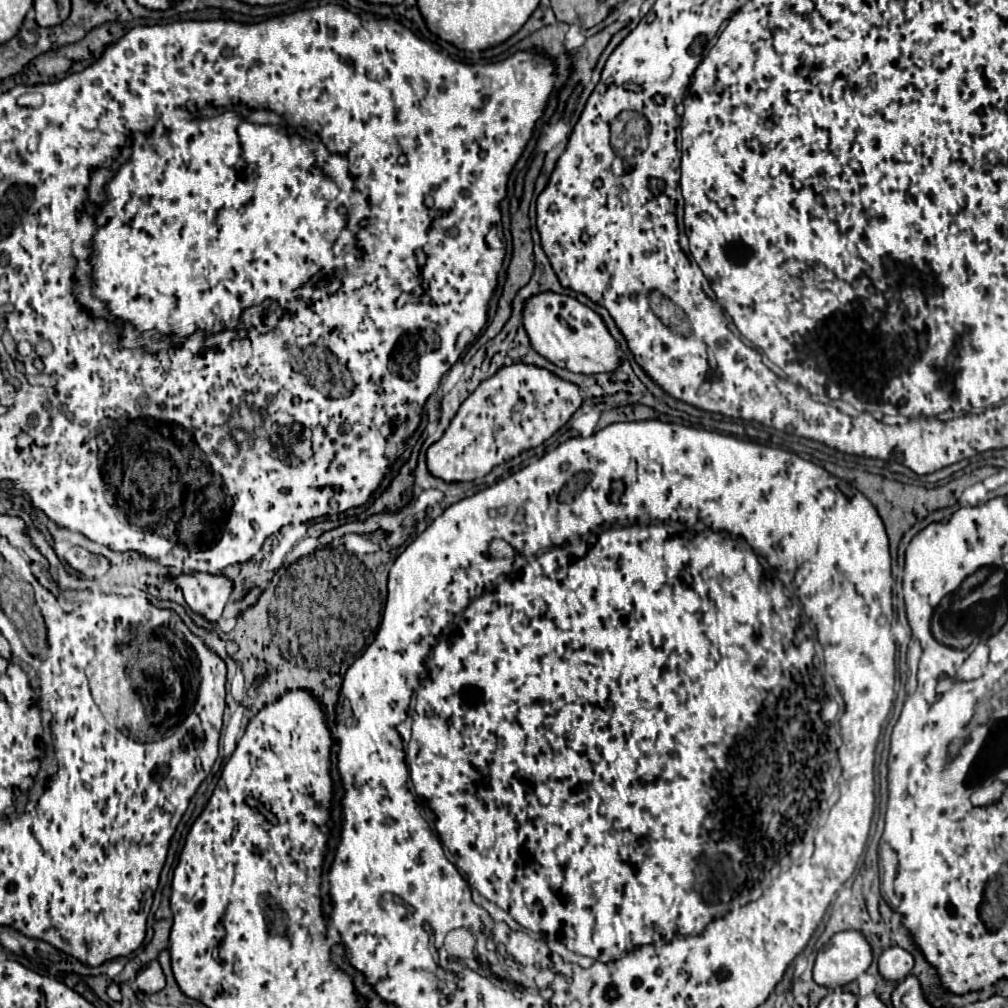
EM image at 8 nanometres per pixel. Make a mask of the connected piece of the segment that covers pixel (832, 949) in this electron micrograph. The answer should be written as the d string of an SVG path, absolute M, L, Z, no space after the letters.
M860 931L836 933L830 943L818 951L814 963L814 981L828 991L856 981L872 963L872 951Z

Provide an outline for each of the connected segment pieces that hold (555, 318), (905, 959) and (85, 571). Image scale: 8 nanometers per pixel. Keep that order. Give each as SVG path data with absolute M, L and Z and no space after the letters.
M552 291L532 295L524 303L522 323L532 349L562 369L592 375L614 371L620 363L618 343L608 333L600 315L596 315L592 309L588 309L574 297L558 295Z
M900 947L886 949L878 959L878 971L886 981L904 979L912 967L914 967L912 955L908 951L902 951Z
M74 545L64 555L66 565L70 565L74 571L78 571L82 577L102 577L110 569L110 561L102 555L94 555L86 551L84 547Z

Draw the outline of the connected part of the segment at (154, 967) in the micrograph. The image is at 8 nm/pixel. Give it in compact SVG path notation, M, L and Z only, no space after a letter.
M150 961L144 969L140 969L140 973L136 977L136 987L144 995L158 993L164 987L164 973L162 973L158 961Z

